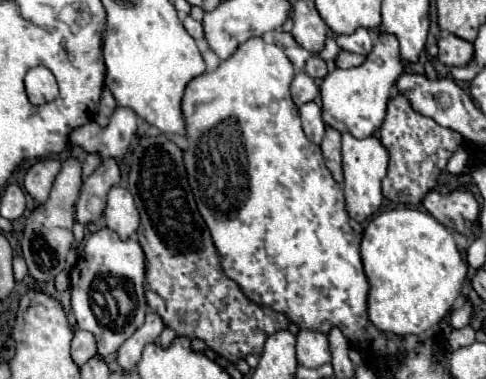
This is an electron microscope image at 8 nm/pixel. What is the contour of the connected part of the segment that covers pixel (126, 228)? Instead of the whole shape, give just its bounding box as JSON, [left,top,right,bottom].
[105,187,139,239]

